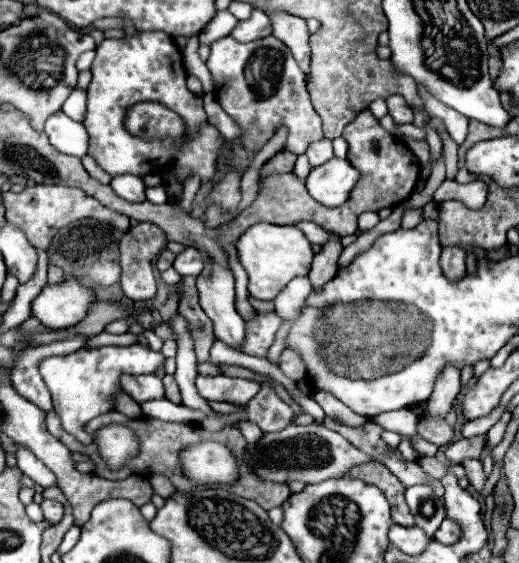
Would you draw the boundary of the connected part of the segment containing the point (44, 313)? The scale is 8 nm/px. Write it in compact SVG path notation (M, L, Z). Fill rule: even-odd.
M65 280L57 286L45 286L33 300L31 316L45 328L69 328L77 324L93 306L95 296L89 288L83 288L77 280Z

